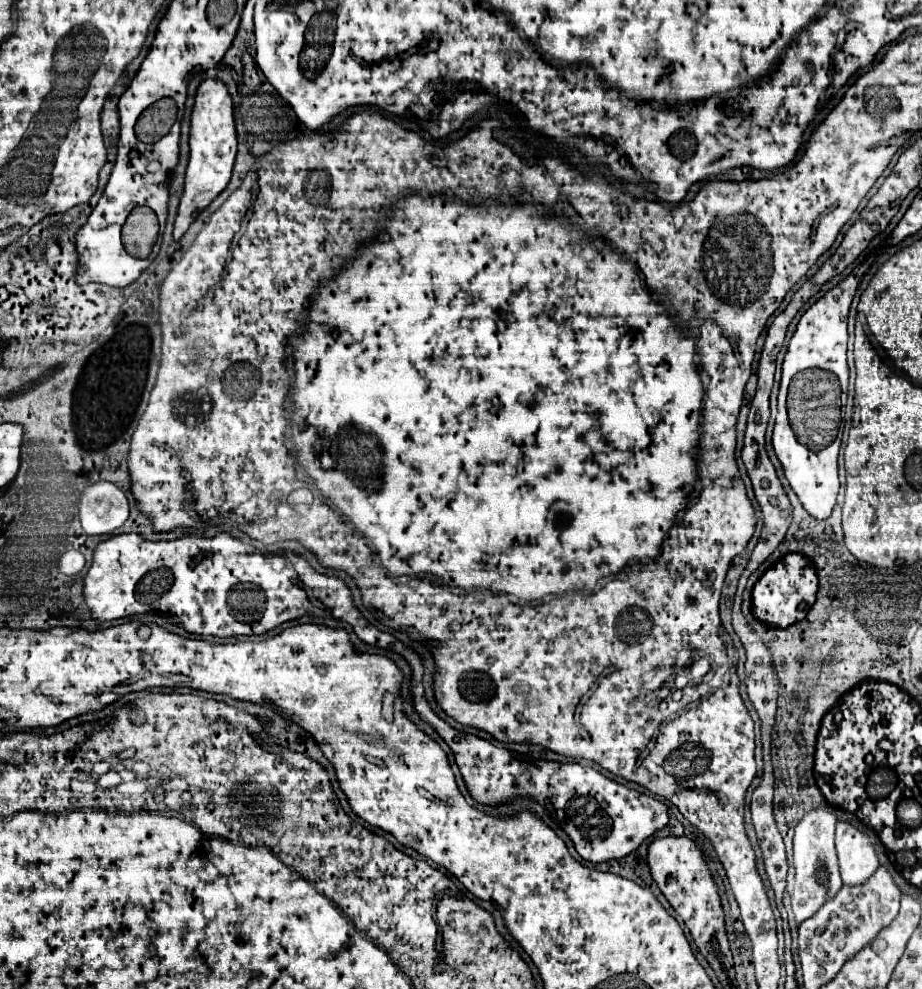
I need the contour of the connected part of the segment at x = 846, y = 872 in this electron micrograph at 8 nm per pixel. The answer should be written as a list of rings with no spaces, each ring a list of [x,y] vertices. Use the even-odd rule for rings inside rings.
[[[845,821],[837,823],[835,847],[843,885],[853,887],[865,883],[879,869],[879,861],[869,837]]]

